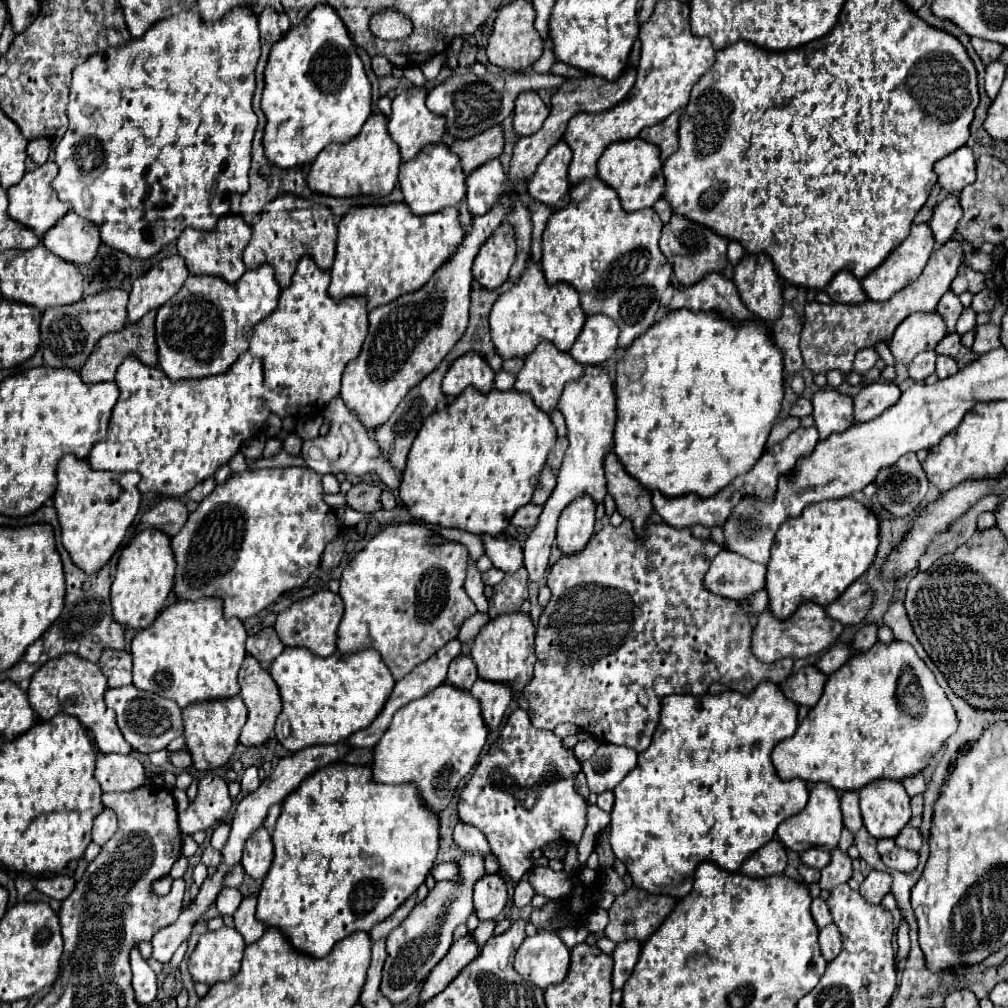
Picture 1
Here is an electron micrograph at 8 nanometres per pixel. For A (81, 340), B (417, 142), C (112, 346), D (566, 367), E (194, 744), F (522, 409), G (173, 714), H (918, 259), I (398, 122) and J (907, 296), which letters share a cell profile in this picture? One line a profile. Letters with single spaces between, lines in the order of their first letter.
A
B I
C
D
E
F
G
H
J

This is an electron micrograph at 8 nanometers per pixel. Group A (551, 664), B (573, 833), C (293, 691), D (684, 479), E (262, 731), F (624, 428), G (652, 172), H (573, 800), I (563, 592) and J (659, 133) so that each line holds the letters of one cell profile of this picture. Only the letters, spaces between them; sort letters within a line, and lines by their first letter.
A I
B H
C
D F
E
G
J

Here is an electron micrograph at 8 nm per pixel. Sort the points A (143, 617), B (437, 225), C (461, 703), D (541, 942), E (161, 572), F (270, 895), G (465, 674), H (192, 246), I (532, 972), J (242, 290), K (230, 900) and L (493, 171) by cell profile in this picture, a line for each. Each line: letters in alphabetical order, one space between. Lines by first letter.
A E
B
C
D I
F
G
H
J
K
L

